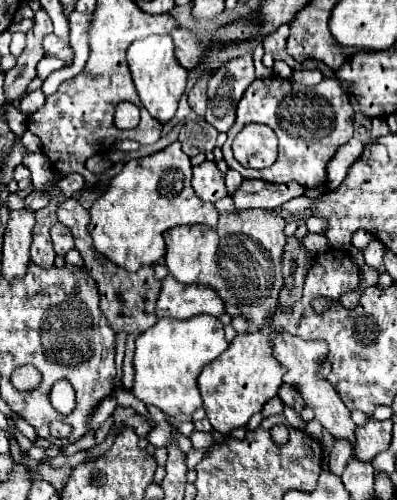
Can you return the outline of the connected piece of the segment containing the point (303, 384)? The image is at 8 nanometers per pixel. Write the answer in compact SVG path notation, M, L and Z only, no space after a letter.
M272 334L272 346L274 346L274 354L280 360L280 364L288 368L288 372L284 374L284 382L292 384L300 392L304 402L316 412L316 420L332 436L356 442L356 434L354 434L356 424L350 418L350 410L344 406L344 402L340 402L338 392L332 388L332 384L326 378L318 376L320 360L326 360L328 356L328 344L324 344L324 340L300 340L292 334L280 334L280 336Z

